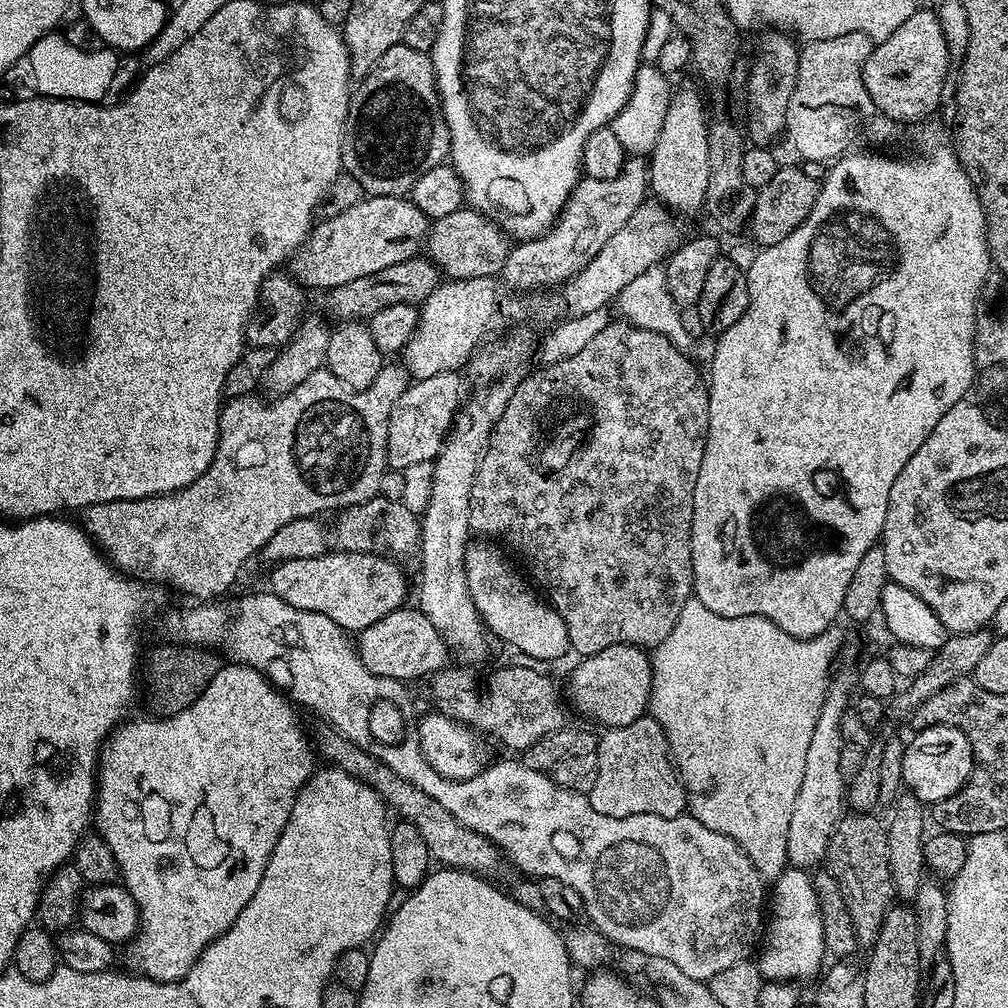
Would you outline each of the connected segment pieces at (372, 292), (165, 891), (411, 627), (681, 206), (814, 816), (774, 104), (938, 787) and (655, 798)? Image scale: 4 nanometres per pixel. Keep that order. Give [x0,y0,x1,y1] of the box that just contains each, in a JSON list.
[[327,258,442,322],[94,662,318,984],[358,606,450,682],[650,89,710,213],[786,680,852,870],[746,31,800,142],[902,724,972,806],[587,714,688,818]]

